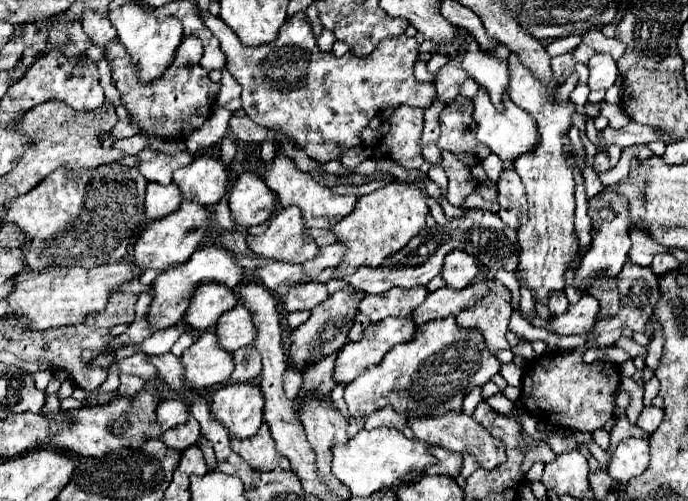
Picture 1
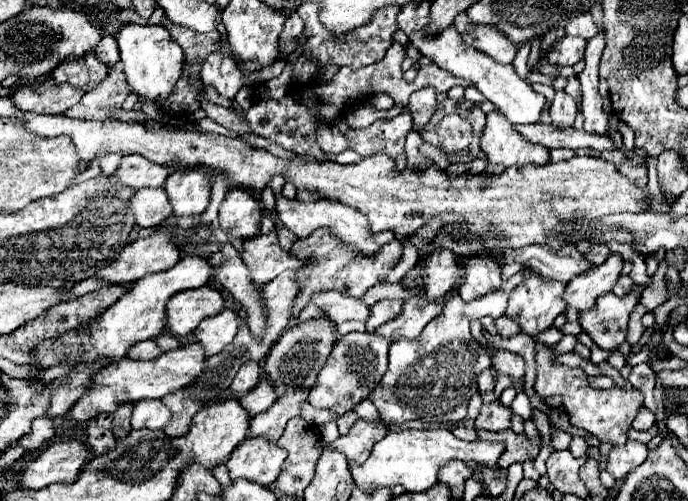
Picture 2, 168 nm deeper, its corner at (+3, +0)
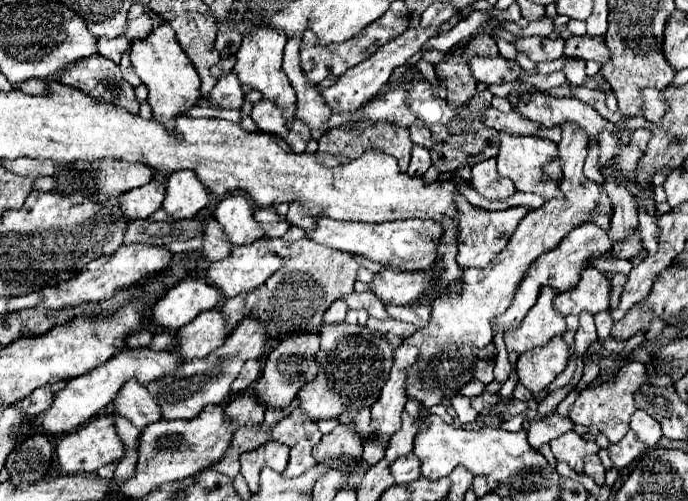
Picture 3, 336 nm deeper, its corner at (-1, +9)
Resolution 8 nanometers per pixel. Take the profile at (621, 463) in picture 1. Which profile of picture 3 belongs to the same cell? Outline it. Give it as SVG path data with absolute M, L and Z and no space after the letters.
M628 431L626 437L620 443L610 445L608 451L610 451L614 467L622 469L622 467L628 467L632 461L636 461L638 455L646 451L646 445L632 431Z

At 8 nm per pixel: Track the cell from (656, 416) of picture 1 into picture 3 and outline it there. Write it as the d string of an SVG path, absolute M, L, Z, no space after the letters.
M636 411L632 415L630 421L630 429L638 435L638 439L642 439L648 447L654 447L658 443L658 439L662 437L660 425L654 417L650 417L646 411Z

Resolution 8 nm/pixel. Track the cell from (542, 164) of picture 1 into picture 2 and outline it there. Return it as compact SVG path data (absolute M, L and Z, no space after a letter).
M530 268L524 270L524 282L512 290L506 316L518 322L520 332L534 336L550 328L554 318L566 310L566 302L562 300L566 284L542 278Z

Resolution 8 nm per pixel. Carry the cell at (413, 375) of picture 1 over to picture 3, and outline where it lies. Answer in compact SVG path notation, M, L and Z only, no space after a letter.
M562 125L562 141L558 143L560 163L562 163L562 181L558 189L562 189L562 199L550 199L544 207L530 211L518 225L510 243L486 269L464 269L460 279L444 287L444 291L432 303L430 323L410 337L404 339L404 345L412 345L420 349L420 357L414 365L406 367L406 397L416 399L426 407L426 391L440 389L444 399L452 399L460 393L460 389L474 379L474 361L478 361L474 349L484 349L492 341L490 319L502 315L522 277L526 277L530 265L542 253L548 253L560 245L560 241L584 221L596 223L600 227L610 225L610 201L606 191L600 189L598 183L590 181L582 173L584 159L588 155L588 135L576 125Z

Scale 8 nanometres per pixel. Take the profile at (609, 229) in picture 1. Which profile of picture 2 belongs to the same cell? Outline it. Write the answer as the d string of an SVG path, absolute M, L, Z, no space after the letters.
M610 254L604 264L592 266L588 272L572 278L562 294L566 306L576 308L578 312L586 312L594 308L596 298L608 294L614 288L620 270L622 270L622 256Z

